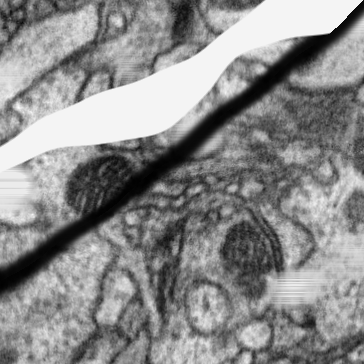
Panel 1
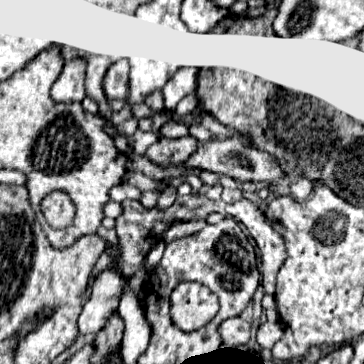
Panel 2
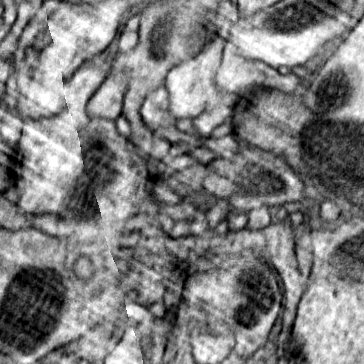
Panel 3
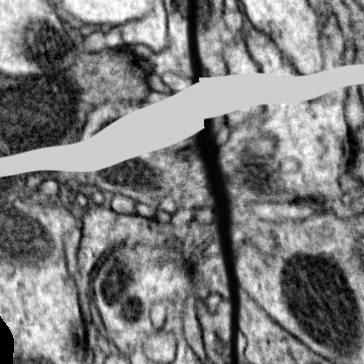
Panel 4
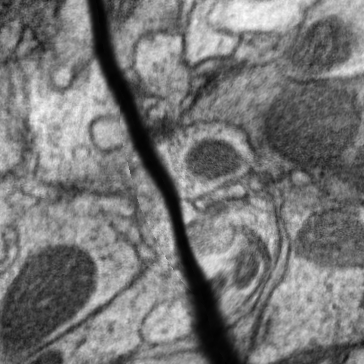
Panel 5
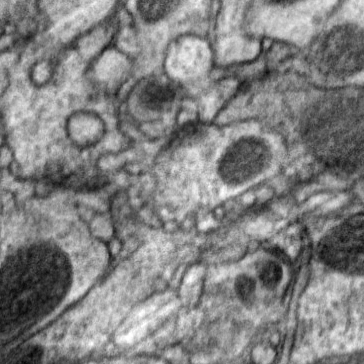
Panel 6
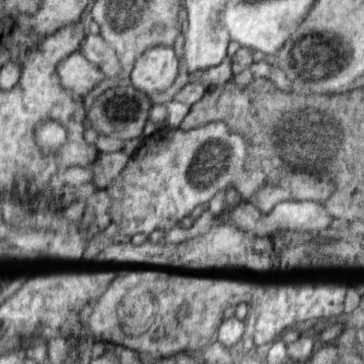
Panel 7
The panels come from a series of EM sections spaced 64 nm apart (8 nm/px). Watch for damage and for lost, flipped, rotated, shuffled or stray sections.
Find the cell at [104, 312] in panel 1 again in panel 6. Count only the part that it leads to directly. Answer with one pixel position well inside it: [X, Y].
[165, 316]

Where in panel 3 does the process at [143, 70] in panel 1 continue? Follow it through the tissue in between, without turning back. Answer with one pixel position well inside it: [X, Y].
[155, 111]

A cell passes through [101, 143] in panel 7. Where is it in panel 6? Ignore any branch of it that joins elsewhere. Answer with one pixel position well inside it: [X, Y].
[155, 130]

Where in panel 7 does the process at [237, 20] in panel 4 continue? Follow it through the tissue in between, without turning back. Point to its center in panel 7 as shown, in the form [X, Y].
[98, 51]

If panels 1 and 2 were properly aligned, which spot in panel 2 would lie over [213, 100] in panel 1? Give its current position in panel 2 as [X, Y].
[174, 22]

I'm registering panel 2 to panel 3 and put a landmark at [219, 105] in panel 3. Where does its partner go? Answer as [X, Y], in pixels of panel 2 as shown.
[184, 72]

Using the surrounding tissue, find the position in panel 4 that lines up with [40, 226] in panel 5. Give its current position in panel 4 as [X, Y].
[329, 237]

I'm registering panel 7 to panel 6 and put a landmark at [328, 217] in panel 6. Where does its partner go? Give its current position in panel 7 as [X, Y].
[296, 231]

